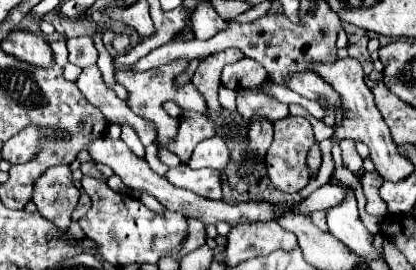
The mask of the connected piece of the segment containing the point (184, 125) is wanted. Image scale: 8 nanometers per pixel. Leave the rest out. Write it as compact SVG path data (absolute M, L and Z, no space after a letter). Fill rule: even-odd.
M184 111L181 121L179 121L179 135L167 149L173 151L183 163L187 163L195 145L201 143L203 139L213 137L213 135L215 135L213 123L207 119L205 114Z

